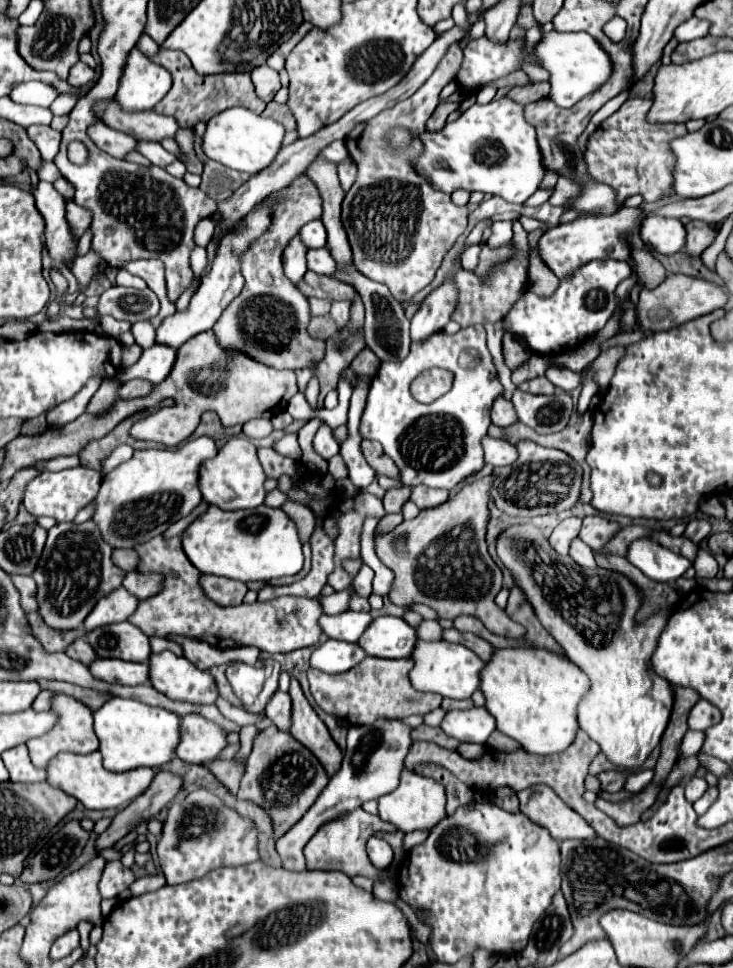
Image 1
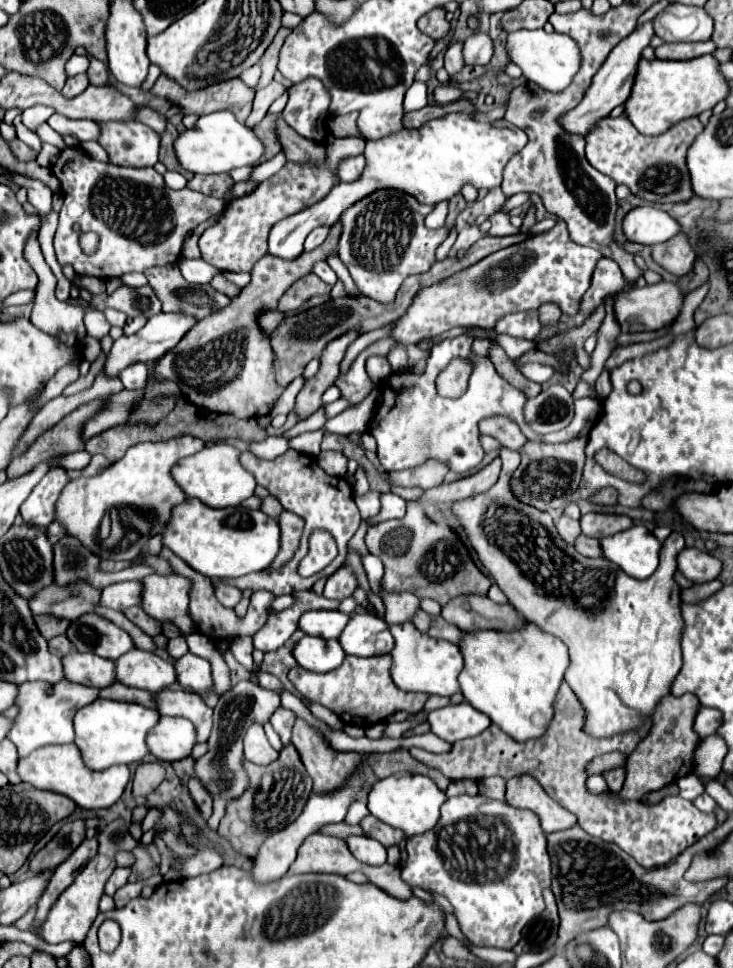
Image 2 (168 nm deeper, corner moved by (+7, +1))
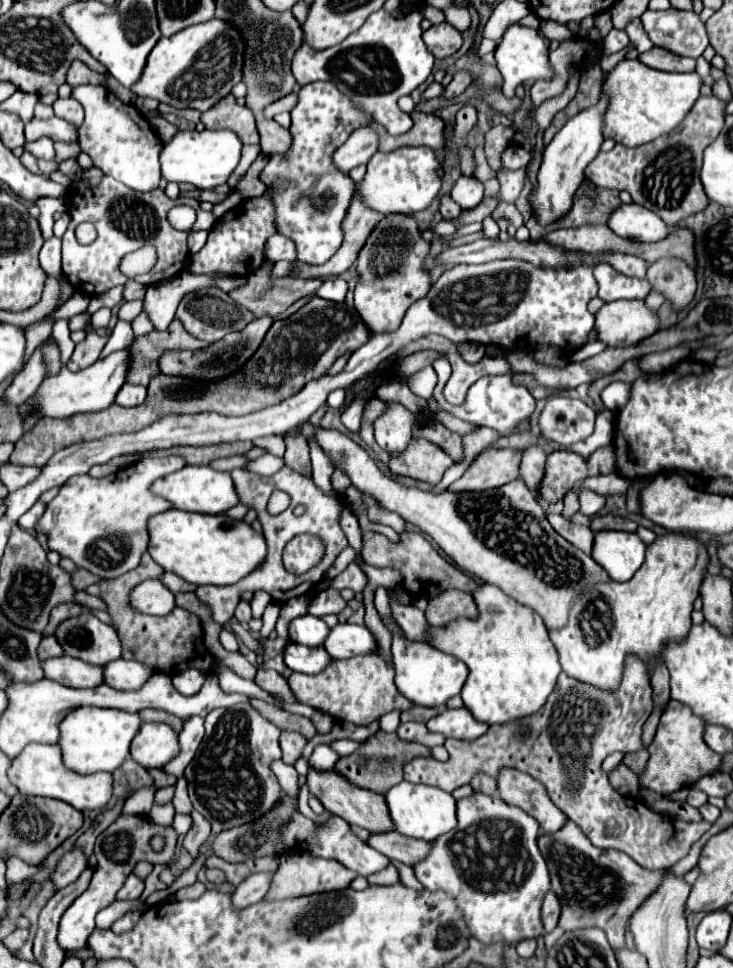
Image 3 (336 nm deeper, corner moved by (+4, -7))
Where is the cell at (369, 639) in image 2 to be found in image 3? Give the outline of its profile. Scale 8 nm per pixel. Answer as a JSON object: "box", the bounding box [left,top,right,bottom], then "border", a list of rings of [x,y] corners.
{"box":[323,624,375,658],"border":[[[337,624],[329,630],[323,648],[331,658],[351,658],[375,652],[375,638],[365,626]]]}

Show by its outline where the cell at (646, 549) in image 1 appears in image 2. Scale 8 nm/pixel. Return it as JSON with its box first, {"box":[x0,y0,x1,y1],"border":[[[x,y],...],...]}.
{"box":[602,524,660,578],"border":[[[642,524],[602,540],[604,558],[618,564],[632,578],[648,578],[660,564],[660,540]]]}

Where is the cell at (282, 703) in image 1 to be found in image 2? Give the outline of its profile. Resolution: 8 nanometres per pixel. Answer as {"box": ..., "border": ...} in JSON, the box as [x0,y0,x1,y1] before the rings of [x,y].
{"box":[270,708,296,744],"border":[[[276,708],[276,712],[270,716],[270,722],[274,726],[274,730],[280,734],[282,742],[288,744],[290,742],[290,732],[292,732],[292,724],[296,720],[296,714],[292,710],[286,710],[286,708]]]}

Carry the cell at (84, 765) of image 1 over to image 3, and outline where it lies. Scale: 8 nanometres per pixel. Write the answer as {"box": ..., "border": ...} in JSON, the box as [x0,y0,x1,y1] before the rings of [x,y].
{"box":[7,744,111,810],"border":[[[27,744],[19,756],[11,760],[11,766],[7,770],[7,776],[11,784],[19,788],[21,794],[29,796],[49,796],[63,800],[71,804],[77,810],[99,810],[103,808],[111,798],[111,774],[109,772],[97,772],[97,774],[77,774],[63,766],[59,746],[55,744]]]}

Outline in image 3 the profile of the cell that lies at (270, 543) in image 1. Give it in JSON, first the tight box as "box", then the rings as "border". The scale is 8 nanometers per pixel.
{"box":[147,508,267,586],"border":[[[171,508],[167,512],[151,516],[147,522],[147,530],[151,558],[165,572],[173,572],[185,582],[197,586],[235,584],[237,580],[247,576],[247,572],[253,572],[253,568],[257,568],[267,554],[263,534],[257,534],[243,520],[231,520],[223,514],[211,516]]]}

